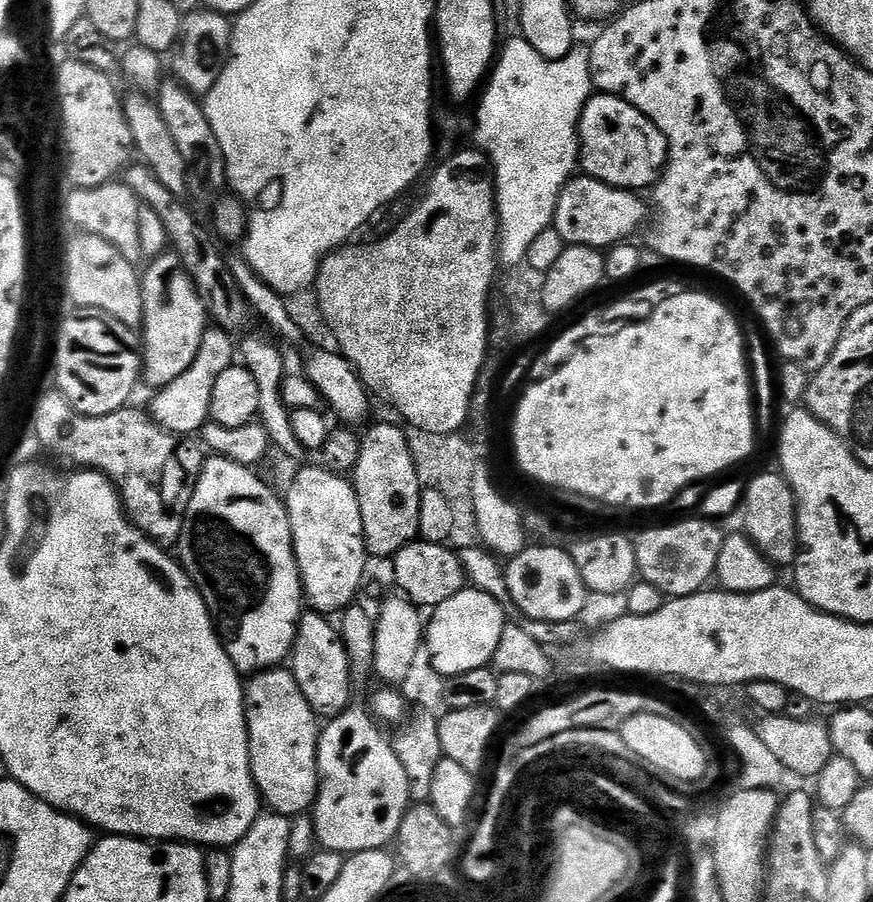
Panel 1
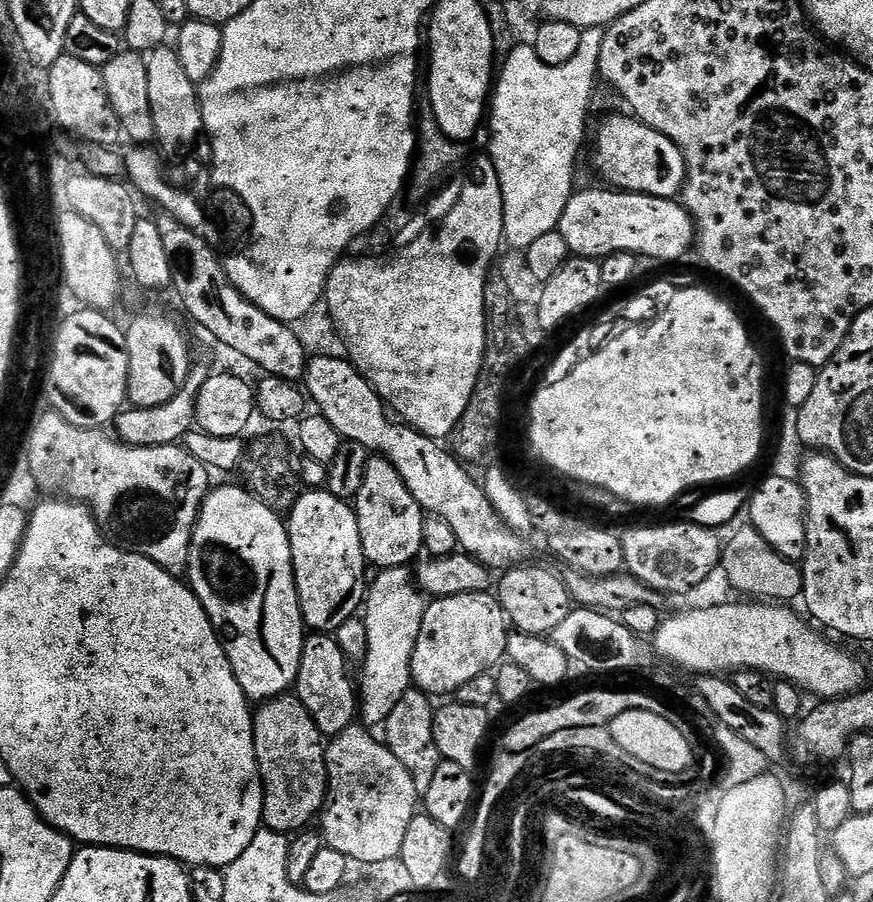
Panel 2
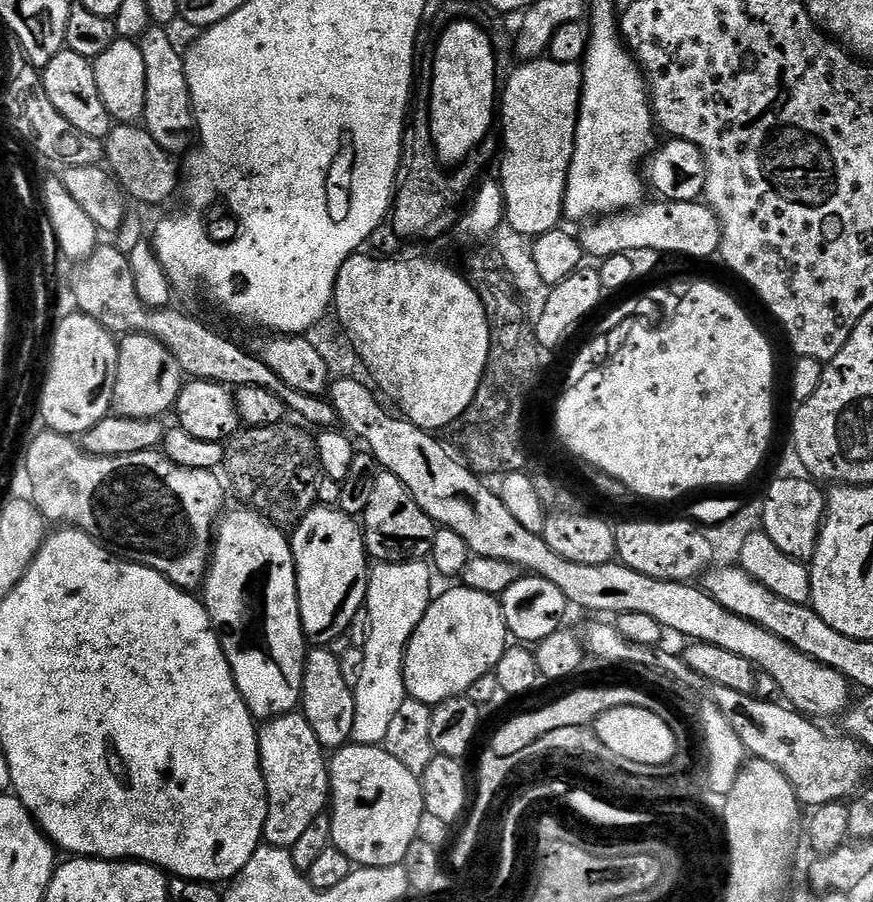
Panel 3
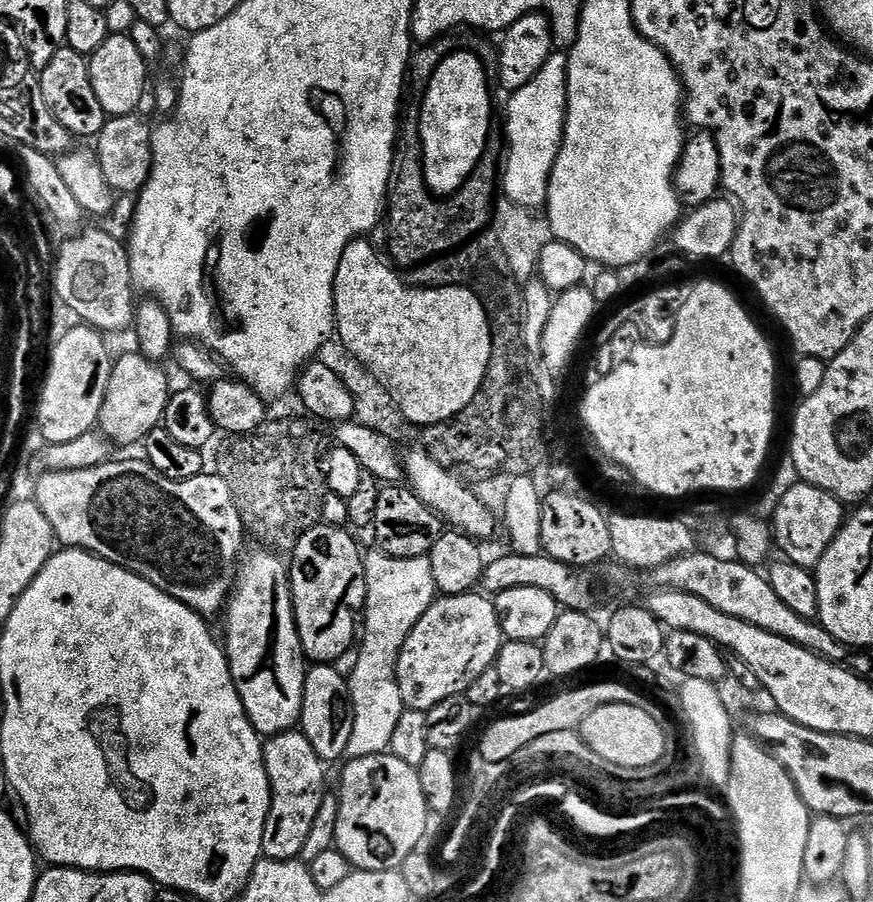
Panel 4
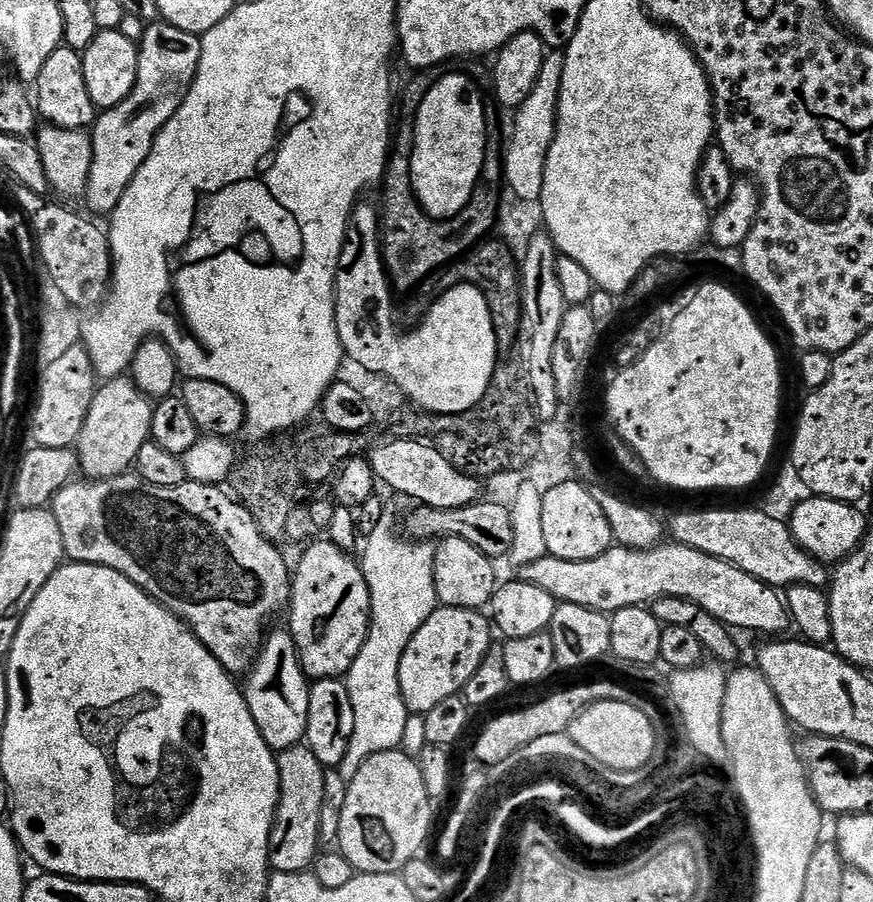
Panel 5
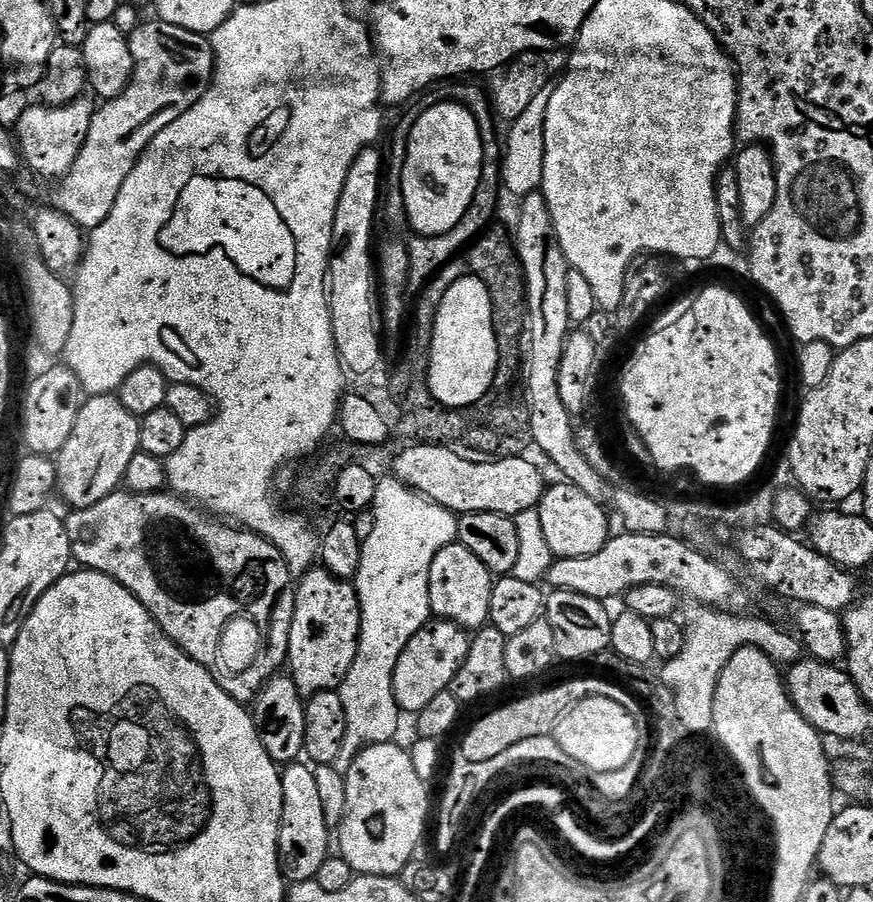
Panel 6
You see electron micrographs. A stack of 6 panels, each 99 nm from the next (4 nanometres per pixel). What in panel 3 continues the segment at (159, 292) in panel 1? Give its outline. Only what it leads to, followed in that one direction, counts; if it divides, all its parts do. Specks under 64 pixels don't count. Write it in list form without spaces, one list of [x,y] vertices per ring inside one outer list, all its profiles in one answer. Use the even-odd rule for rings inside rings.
[[[143,334],[125,336],[119,345],[112,399],[115,415],[135,420],[155,420],[163,417],[163,412],[171,413],[175,409],[180,388],[186,382],[186,375],[179,368],[174,355],[166,350],[166,346],[162,346],[162,342]]]

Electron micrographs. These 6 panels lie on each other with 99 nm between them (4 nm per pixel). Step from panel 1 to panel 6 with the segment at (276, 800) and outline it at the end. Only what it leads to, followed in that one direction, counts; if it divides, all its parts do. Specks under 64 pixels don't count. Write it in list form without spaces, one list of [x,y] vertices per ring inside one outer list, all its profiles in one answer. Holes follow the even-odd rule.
[[[307,763],[289,764],[283,769],[282,782],[282,822],[278,830],[278,854],[280,872],[289,885],[315,880],[322,862],[330,854],[328,835],[330,829],[323,813],[321,796],[318,795],[313,769]]]

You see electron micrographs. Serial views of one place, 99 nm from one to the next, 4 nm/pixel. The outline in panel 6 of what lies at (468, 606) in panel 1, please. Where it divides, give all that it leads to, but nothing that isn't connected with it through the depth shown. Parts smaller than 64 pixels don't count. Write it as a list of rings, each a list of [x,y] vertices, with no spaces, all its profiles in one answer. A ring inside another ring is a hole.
[[[429,619],[422,630],[418,630],[418,634],[414,634],[410,642],[406,642],[406,650],[402,650],[398,666],[394,666],[394,698],[401,713],[418,713],[437,694],[449,691],[454,682],[454,674],[458,674],[462,662],[466,662],[470,644],[469,633],[454,622]]]

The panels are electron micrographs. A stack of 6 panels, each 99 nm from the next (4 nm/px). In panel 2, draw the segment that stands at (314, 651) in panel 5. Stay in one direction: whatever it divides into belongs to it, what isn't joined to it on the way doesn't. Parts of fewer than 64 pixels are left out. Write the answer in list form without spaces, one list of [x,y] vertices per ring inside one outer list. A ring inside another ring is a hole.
[[[304,490],[297,498],[296,505],[287,513],[286,523],[304,623],[313,633],[335,634],[344,622],[361,611],[366,600],[366,561],[362,550],[362,538],[358,534],[356,509],[349,501],[340,500],[327,490]]]

